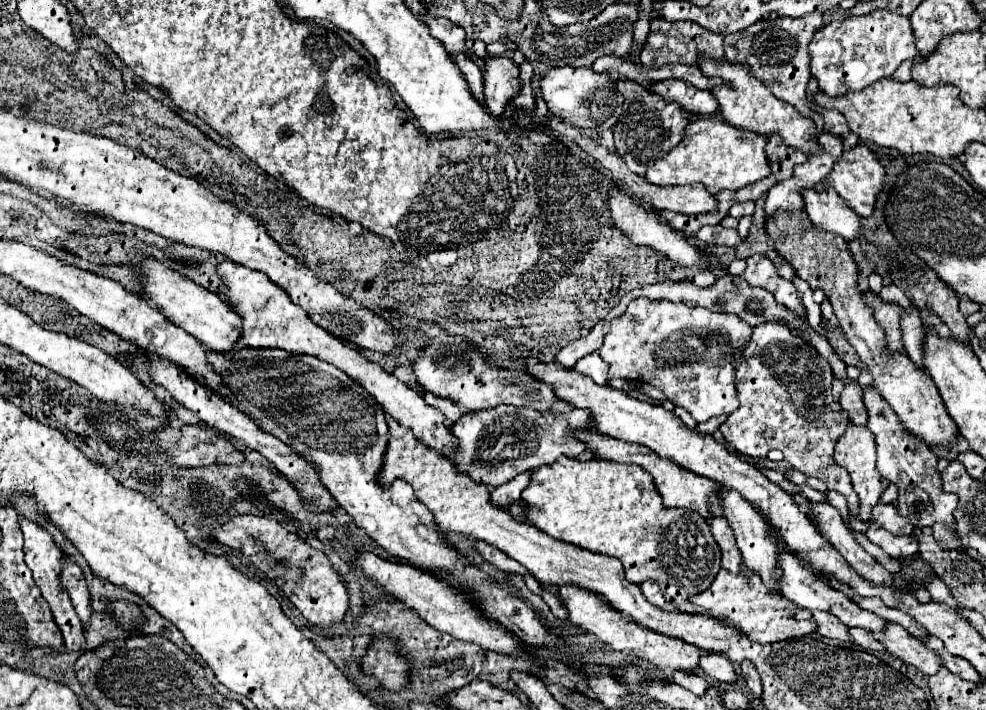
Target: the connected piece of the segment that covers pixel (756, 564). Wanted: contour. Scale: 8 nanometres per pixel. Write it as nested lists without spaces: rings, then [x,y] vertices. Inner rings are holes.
[[[720,486],[720,500],[722,500],[724,516],[728,518],[730,528],[736,534],[736,542],[742,552],[744,564],[762,578],[762,584],[768,588],[768,592],[780,596],[778,582],[782,578],[782,568],[780,568],[780,552],[782,550],[776,546],[776,540],[770,536],[770,530],[768,530],[764,518],[750,502],[744,502],[744,498],[740,498],[740,494],[736,494],[734,490],[724,490],[724,486]]]

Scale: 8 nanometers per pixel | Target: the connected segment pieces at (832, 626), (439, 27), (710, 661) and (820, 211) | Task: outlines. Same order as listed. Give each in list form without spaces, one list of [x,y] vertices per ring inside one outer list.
[[[796,606],[796,612],[792,614],[792,618],[806,618],[806,620],[814,620],[818,624],[818,634],[826,636],[826,638],[834,638],[840,642],[850,642],[848,636],[848,626],[844,626],[838,618],[832,618],[832,614],[824,614],[820,610],[808,610],[808,608],[800,608]]]
[[[422,12],[422,20],[430,26],[430,34],[444,44],[444,48],[448,50],[448,54],[462,52],[462,54],[466,54],[470,60],[474,58],[474,54],[466,50],[464,30],[462,30],[462,28],[458,28],[456,24],[452,24],[452,22],[446,20],[446,18],[440,18],[440,20],[438,20],[438,18],[428,18],[426,12]]]
[[[708,652],[708,654],[700,656],[698,670],[702,676],[706,676],[710,680],[718,680],[718,682],[734,682],[736,680],[736,670],[734,670],[732,662],[716,652]]]
[[[812,188],[802,190],[802,196],[806,202],[806,212],[818,230],[842,236],[846,242],[860,238],[860,216],[834,190],[818,192]]]

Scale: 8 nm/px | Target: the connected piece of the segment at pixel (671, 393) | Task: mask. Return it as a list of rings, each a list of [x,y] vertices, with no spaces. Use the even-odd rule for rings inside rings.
[[[636,298],[628,304],[622,316],[612,320],[600,356],[610,366],[610,378],[652,384],[662,390],[674,406],[688,410],[696,422],[706,422],[712,416],[730,414],[738,408],[734,362],[742,356],[748,334],[752,334],[752,326],[742,322],[736,314],[716,314],[666,300]],[[690,338],[714,338],[714,352],[706,348],[702,360],[694,358],[692,348],[688,346]]]

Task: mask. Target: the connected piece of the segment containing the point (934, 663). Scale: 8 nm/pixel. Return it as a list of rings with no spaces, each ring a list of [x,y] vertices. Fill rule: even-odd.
[[[886,622],[886,628],[876,632],[876,640],[882,642],[886,652],[894,654],[896,658],[904,660],[906,664],[916,666],[918,670],[922,670],[928,676],[936,674],[936,670],[942,668],[940,660],[934,656],[934,652],[928,646],[924,646],[920,640],[910,636],[902,626],[898,626],[894,622]]]

